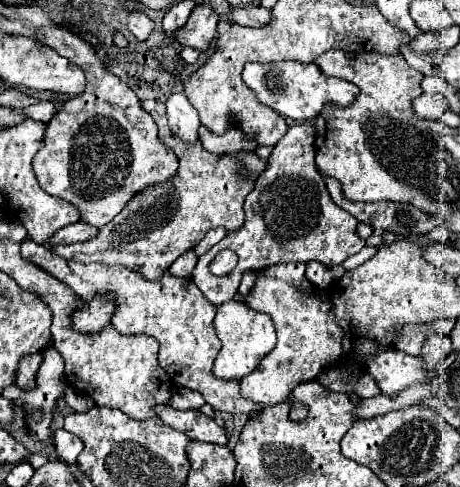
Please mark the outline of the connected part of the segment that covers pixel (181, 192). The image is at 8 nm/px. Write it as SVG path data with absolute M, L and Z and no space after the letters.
M162 101L156 103L152 117L158 125L158 139L178 155L180 167L176 175L162 187L150 187L150 191L134 195L134 199L100 229L98 237L86 243L54 245L54 253L68 261L76 259L80 263L100 263L106 267L122 265L148 281L156 281L180 255L194 249L210 229L224 227L228 233L242 229L244 197L252 191L254 181L248 179L242 183L242 179L234 179L234 163L230 163L226 155L204 151L200 141L194 145L182 143L166 123L166 107Z

